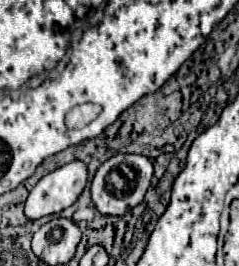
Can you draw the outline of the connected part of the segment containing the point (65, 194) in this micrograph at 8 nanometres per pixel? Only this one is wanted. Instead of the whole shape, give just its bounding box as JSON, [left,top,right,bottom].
[24,161,88,219]

